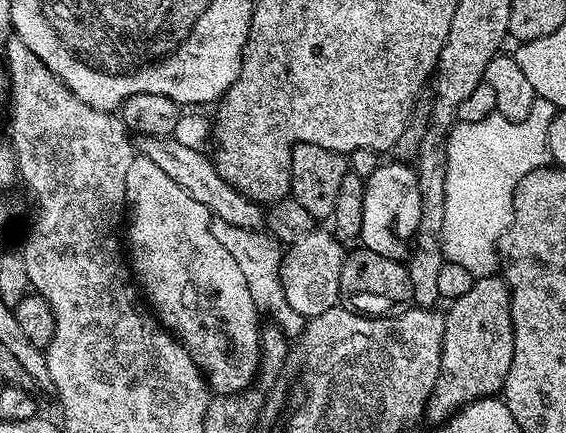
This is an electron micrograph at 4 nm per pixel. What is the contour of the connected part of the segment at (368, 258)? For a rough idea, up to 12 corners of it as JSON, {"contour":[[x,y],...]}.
{"contour":[[356,248],[341,268],[342,305],[369,318],[413,306],[398,258]]}

